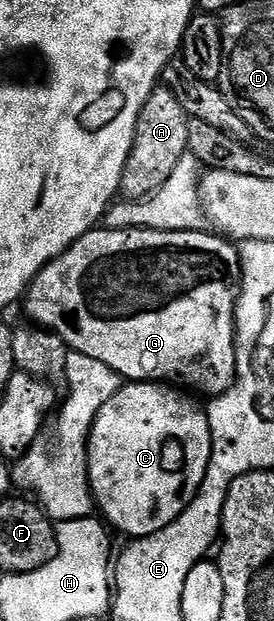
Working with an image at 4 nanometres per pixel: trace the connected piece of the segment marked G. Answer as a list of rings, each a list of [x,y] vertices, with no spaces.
[[[96,227],[71,244],[60,257],[53,259],[27,286],[25,302],[27,313],[34,324],[50,329],[67,345],[68,350],[89,355],[101,365],[109,367],[120,378],[132,381],[174,383],[188,390],[196,389],[207,399],[214,399],[227,392],[235,381],[235,304],[239,301],[243,267],[241,253],[230,240],[208,231],[168,231],[165,229],[104,229]]]

